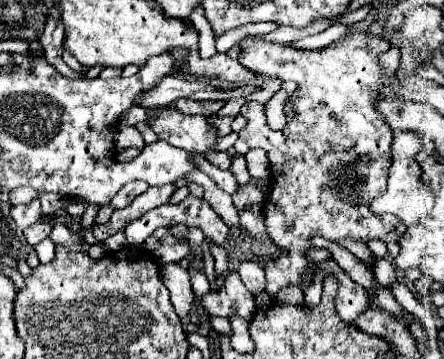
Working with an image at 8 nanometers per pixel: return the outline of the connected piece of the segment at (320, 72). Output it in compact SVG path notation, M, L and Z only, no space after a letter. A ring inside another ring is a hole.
M358 32L350 38L344 38L336 44L330 44L324 50L294 50L286 44L270 44L264 40L244 38L240 42L242 56L240 64L248 70L264 70L266 76L280 76L282 80L298 82L298 88L292 102L292 118L288 118L284 130L272 130L264 116L264 104L254 100L246 102L240 108L240 116L246 118L246 126L240 130L238 140L234 144L238 154L246 154L252 148L262 148L270 160L270 190L264 200L264 222L266 230L274 242L284 244L288 254L282 260L272 260L264 266L266 270L266 292L274 296L284 286L304 286L304 302L308 308L317 306L322 294L322 280L326 274L334 274L340 282L340 291L335 299L337 314L346 324L356 324L358 316L368 310L370 306L370 292L354 284L350 276L338 266L334 258L326 262L314 262L308 258L308 250L312 246L314 236L322 236L326 240L356 240L368 244L374 238L382 238L386 234L386 218L378 218L370 210L370 202L386 192L388 180L388 164L390 164L390 146L392 146L392 130L386 126L382 114L378 114L376 102L390 92L390 76L386 76L384 68L380 66L380 54L388 52L392 46L382 38L372 38L366 32ZM314 268L314 278L310 284L304 284L304 272Z

